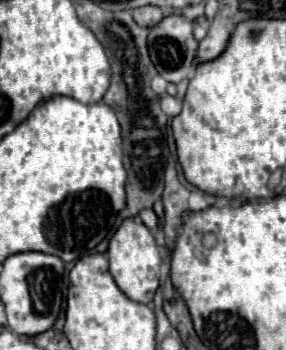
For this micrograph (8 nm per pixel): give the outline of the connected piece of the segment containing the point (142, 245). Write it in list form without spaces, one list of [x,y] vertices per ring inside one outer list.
[[[138,216],[126,218],[120,224],[120,228],[116,230],[116,234],[110,238],[108,260],[110,260],[110,274],[112,274],[114,282],[128,298],[132,298],[134,302],[142,302],[142,304],[152,302],[154,292],[158,290],[162,258],[160,258],[152,232],[142,224],[142,220]]]

